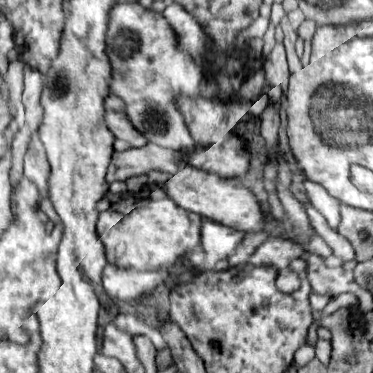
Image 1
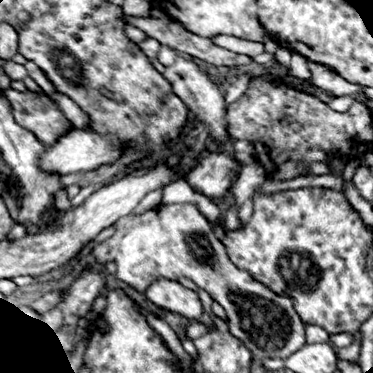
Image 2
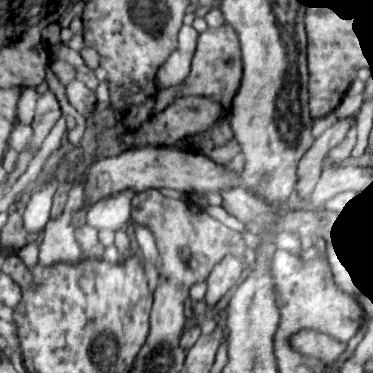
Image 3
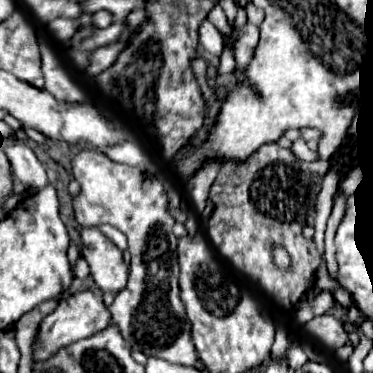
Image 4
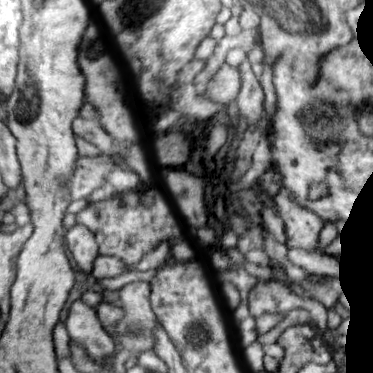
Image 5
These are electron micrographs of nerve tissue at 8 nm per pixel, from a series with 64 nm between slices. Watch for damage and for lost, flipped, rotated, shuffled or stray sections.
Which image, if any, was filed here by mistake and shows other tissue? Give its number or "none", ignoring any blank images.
none

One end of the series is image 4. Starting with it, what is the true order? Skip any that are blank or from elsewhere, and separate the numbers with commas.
4, 2, 3, 5, 1

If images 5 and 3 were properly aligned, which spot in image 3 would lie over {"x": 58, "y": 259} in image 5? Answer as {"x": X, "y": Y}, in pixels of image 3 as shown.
{"x": 243, "y": 288}

